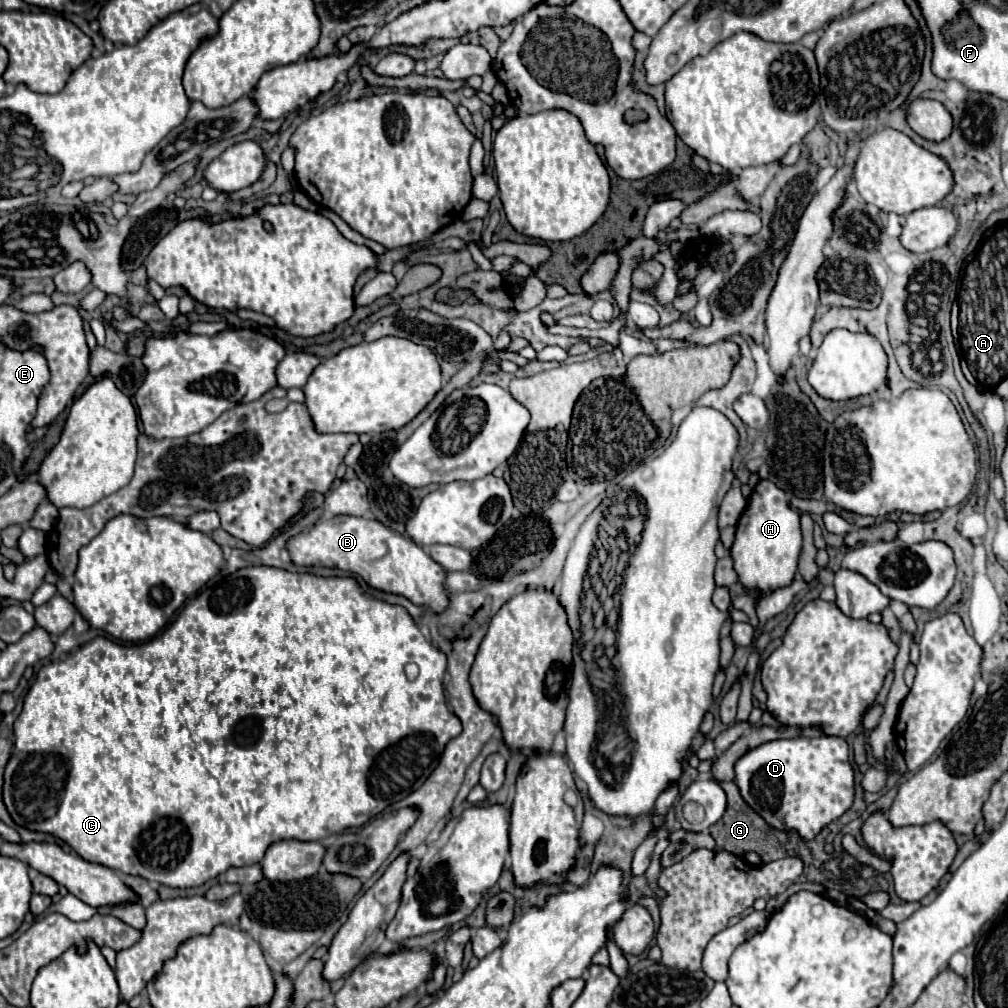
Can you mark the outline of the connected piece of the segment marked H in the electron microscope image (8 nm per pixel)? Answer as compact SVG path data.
M760 480L754 486L748 504L736 524L736 538L730 548L734 570L740 582L746 588L758 588L762 596L770 594L776 588L788 586L796 574L800 550L802 550L800 512L790 508L784 490L780 490L770 480Z

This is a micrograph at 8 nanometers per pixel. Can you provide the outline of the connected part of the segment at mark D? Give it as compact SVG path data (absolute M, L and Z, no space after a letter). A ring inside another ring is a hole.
M800 736L766 742L736 762L734 782L746 804L770 826L798 830L804 840L814 838L854 802L854 770L848 762L848 744L840 736Z

